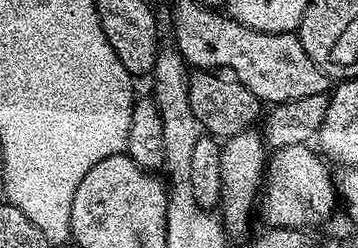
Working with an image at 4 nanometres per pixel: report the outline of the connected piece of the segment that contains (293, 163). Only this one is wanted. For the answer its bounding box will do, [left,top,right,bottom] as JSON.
[258,143,338,230]

